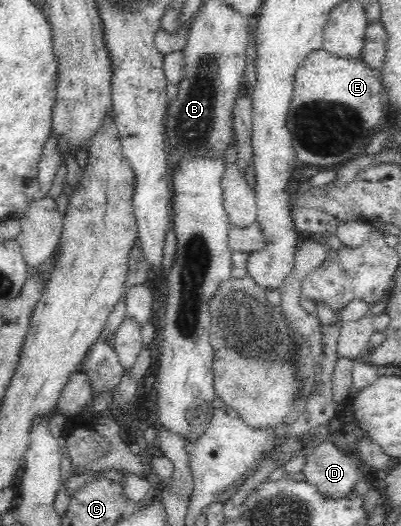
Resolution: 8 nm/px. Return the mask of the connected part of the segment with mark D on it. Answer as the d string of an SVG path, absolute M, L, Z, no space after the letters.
M326 439L310 449L305 459L302 469L305 480L316 485L325 497L347 500L353 496L361 471L354 457L350 458Z

